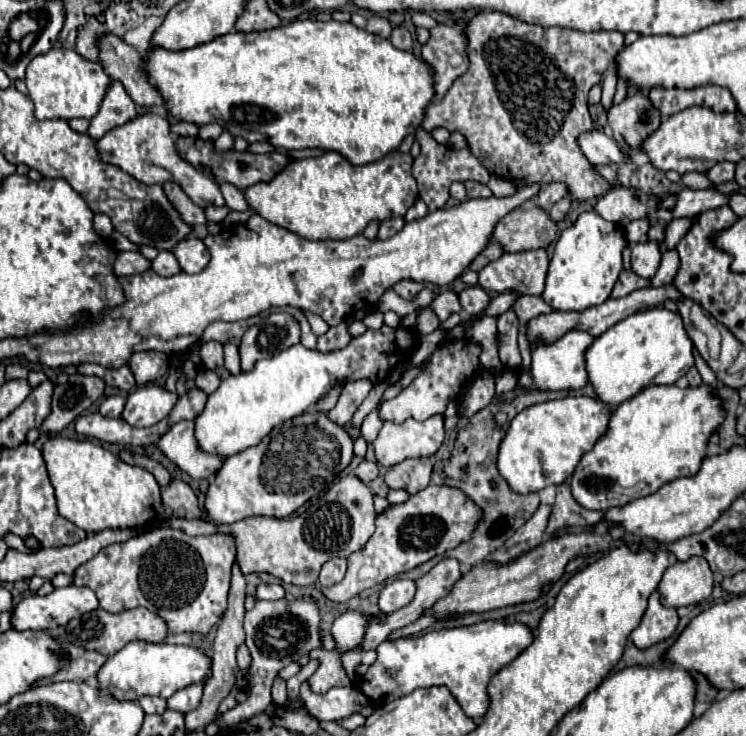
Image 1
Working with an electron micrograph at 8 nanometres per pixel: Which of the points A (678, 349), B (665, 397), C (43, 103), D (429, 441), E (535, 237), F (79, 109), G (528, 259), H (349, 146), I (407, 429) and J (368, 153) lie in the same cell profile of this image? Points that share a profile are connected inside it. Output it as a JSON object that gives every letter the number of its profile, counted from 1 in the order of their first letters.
{"A":1,"B":2,"C":3,"D":4,"E":5,"F":3,"G":6,"H":7,"I":4,"J":7}

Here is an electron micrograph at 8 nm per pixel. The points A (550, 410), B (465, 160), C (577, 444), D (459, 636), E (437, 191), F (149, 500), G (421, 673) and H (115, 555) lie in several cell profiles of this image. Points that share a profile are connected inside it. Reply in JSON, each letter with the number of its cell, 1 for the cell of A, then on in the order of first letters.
{"A":1,"B":2,"C":1,"D":3,"E":2,"F":4,"G":3,"H":5}

